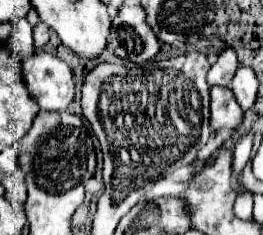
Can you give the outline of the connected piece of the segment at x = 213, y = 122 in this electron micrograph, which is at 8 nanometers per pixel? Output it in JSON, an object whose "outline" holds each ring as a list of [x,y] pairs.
{"outline":[[[214,86],[210,90],[212,102],[210,102],[210,128],[214,132],[220,132],[222,128],[228,128],[230,132],[236,132],[242,124],[242,108],[236,104],[234,94],[230,88]]]}

